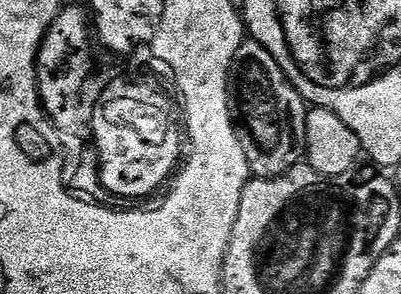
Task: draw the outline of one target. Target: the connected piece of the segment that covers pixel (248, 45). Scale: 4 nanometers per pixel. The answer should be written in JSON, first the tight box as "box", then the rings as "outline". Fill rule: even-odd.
{"box":[228,41,307,178],"outline":[[[243,41],[230,66],[228,108],[230,118],[234,121],[234,131],[240,140],[240,148],[244,148],[244,156],[248,156],[253,177],[275,178],[305,159],[307,103],[298,95],[297,88],[286,79],[280,64],[276,64],[274,57],[256,41]]]}

